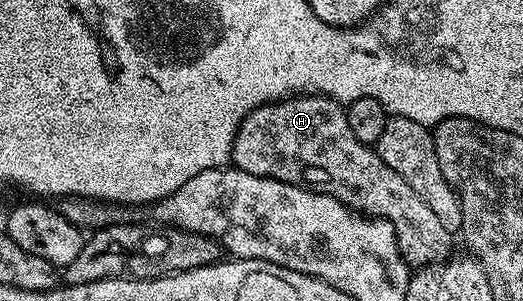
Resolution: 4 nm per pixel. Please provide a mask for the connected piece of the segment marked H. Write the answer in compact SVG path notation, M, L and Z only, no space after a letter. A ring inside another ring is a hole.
M292 95L257 107L237 131L231 148L231 161L234 168L249 171L249 175L288 181L291 185L300 185L315 193L328 193L364 217L377 217L389 222L397 235L401 255L412 267L442 262L452 252L452 234L447 233L445 227L441 227L441 219L429 211L429 203L425 203L425 199L421 199L417 191L413 191L413 187L409 187L409 183L393 171L393 167L386 165L372 146L361 143L357 135L353 135L346 108L331 97Z

